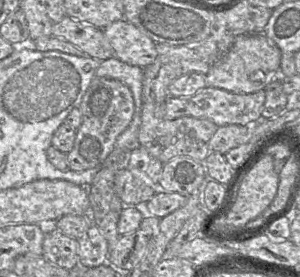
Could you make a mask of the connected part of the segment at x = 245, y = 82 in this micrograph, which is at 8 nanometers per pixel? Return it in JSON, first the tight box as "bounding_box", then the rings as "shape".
{"bounding_box":[206,33,281,93],"shape":[[[265,33],[244,34],[236,38],[228,52],[206,74],[206,87],[233,93],[255,93],[279,77],[281,50]]]}

